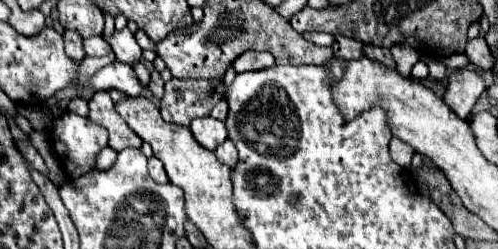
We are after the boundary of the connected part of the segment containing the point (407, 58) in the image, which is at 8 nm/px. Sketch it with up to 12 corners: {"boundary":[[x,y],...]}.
{"boundary":[[394,45],[392,57],[396,71],[410,77],[414,63],[420,59],[416,49]]}

